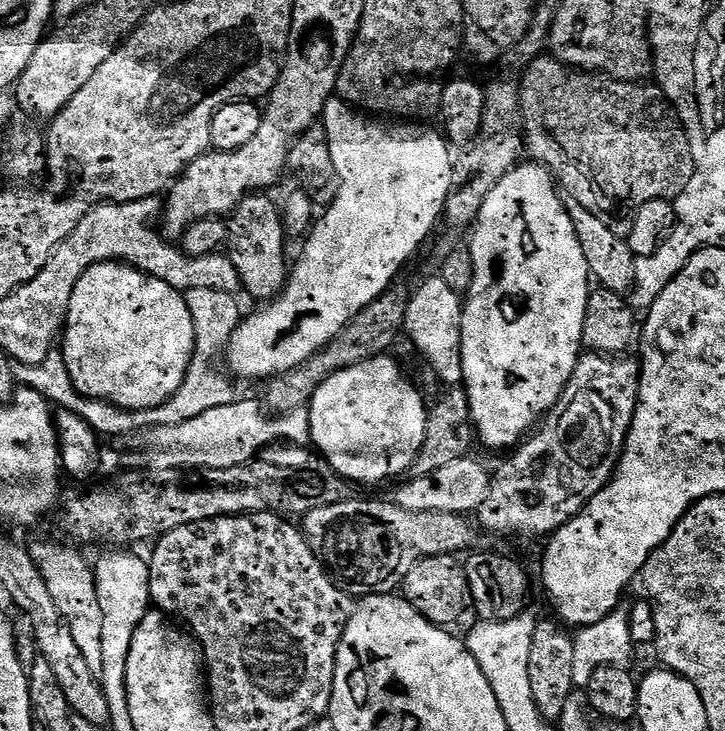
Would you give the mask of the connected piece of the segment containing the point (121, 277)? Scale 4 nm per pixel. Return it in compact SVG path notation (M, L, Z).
M109 262L106 264L95 264L78 278L78 286L74 286L74 294L70 294L70 310L68 319L62 329L62 351L66 368L70 370L72 381L84 396L93 396L114 402L123 408L129 408L131 412L141 412L154 406L162 406L182 386L186 378L186 370L190 370L190 362L194 354L194 318L190 318L190 310L184 301L184 293L174 286L159 280L157 276L148 276L147 273L134 268L123 262Z

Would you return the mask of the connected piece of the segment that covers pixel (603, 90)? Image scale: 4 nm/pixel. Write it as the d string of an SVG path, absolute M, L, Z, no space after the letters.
M551 54L537 56L519 81L520 113L527 133L527 147L536 155L533 157L551 171L568 196L578 198L588 212L608 221L614 234L627 237L630 224L627 219L623 220L624 215L627 217L651 200L675 201L686 190L696 172L690 142L659 83L616 80L603 72L569 68Z

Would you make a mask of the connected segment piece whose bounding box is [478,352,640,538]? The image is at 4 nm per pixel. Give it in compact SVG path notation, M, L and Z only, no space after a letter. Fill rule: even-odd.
M598 352L581 355L560 401L546 413L535 431L509 455L513 456L502 461L500 469L494 472L490 494L486 502L482 502L478 513L478 524L483 531L485 528L496 536L551 537L563 524L573 520L590 502L590 498L598 494L598 490L610 483L624 452L640 389L639 359L624 359L628 358L613 358Z

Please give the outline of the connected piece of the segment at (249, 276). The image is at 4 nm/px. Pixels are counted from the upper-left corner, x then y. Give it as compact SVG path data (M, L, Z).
M268 194L245 196L236 209L227 217L228 242L226 255L234 262L240 275L243 291L249 292L260 302L271 302L284 291L290 275L290 260L284 257L286 229L279 203L275 204Z

